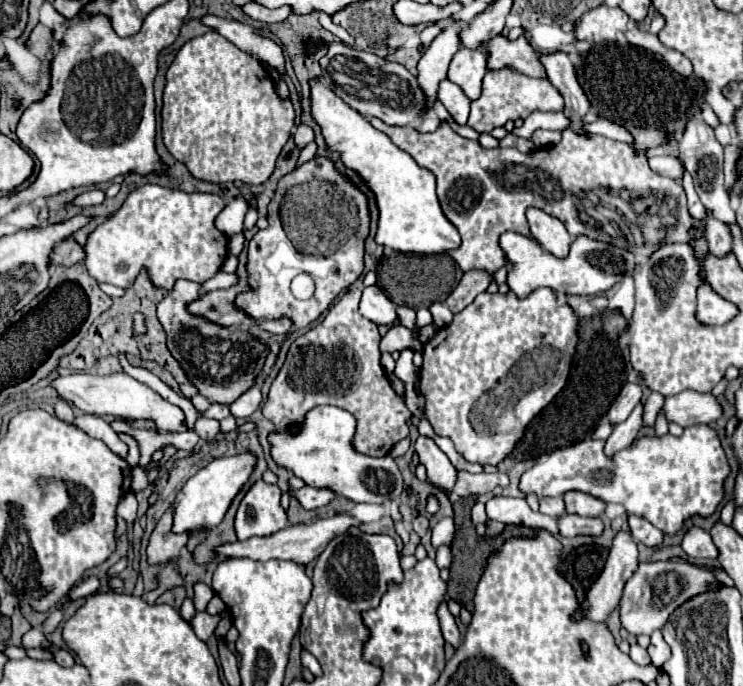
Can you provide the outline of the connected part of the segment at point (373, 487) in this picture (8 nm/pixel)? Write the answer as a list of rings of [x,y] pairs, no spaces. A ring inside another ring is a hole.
[[[317,406],[307,414],[299,434],[277,432],[269,436],[271,454],[277,460],[277,464],[293,470],[293,474],[303,478],[307,484],[301,490],[287,492],[287,502],[291,496],[297,496],[297,500],[305,510],[315,510],[329,504],[337,494],[343,494],[353,502],[369,502],[369,504],[383,504],[387,500],[397,500],[403,494],[405,482],[395,460],[389,454],[381,458],[357,454],[351,446],[353,434],[355,434],[355,418],[347,410],[335,406]]]

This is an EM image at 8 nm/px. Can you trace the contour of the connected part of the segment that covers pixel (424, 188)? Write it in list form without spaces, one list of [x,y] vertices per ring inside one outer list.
[[[311,80],[313,118],[323,130],[325,142],[337,150],[347,168],[353,168],[371,186],[379,204],[377,244],[397,252],[413,254],[445,254],[461,246],[459,230],[447,220],[435,194],[435,176],[419,166],[407,152],[397,148],[387,134],[379,132],[357,110],[345,104],[321,80]]]

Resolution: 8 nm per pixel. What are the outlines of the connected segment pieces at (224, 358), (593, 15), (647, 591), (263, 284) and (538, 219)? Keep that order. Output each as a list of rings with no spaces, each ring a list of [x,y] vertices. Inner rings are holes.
[[[181,280],[173,288],[173,294],[165,294],[165,298],[159,302],[157,318],[167,334],[169,352],[181,364],[185,376],[193,382],[199,394],[209,402],[229,406],[257,382],[257,378],[263,374],[263,362],[267,362],[271,350],[249,330],[231,332],[229,328],[219,326],[203,316],[191,314],[187,306],[201,296],[201,284]]]
[[[597,6],[591,12],[587,12],[575,28],[577,40],[587,42],[615,42],[619,34],[627,30],[629,18],[621,8],[609,8],[609,6]]]
[[[641,562],[637,572],[633,574],[633,578],[629,578],[629,582],[625,584],[625,590],[623,590],[621,624],[631,634],[651,634],[653,630],[661,630],[665,626],[665,622],[669,620],[671,612],[675,608],[679,608],[681,604],[685,604],[689,598],[695,598],[705,592],[717,592],[719,586],[721,586],[721,582],[715,578],[713,572],[697,568],[689,562]]]
[[[319,156],[301,164],[291,174],[279,180],[275,198],[269,204],[267,220],[267,230],[259,230],[249,242],[247,282],[251,290],[237,296],[237,306],[253,318],[293,318],[293,328],[297,330],[313,322],[323,310],[329,308],[329,304],[339,296],[341,290],[349,288],[361,276],[365,238],[369,236],[369,200],[347,176],[335,170],[333,160]],[[301,272],[307,272],[315,280],[315,294],[309,300],[297,300],[289,290],[291,280]]]
[[[537,208],[527,210],[527,220],[531,226],[531,234],[535,236],[535,240],[541,244],[541,248],[545,252],[549,252],[557,258],[567,258],[569,246],[573,240],[561,220],[553,218]]]

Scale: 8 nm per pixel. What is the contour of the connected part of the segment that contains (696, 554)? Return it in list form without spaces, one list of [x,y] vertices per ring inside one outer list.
[[[693,526],[693,528],[683,536],[681,548],[685,550],[685,554],[687,554],[689,558],[717,560],[717,556],[719,556],[719,550],[717,550],[717,546],[713,544],[711,536],[709,536],[705,530],[697,528],[697,526]]]

